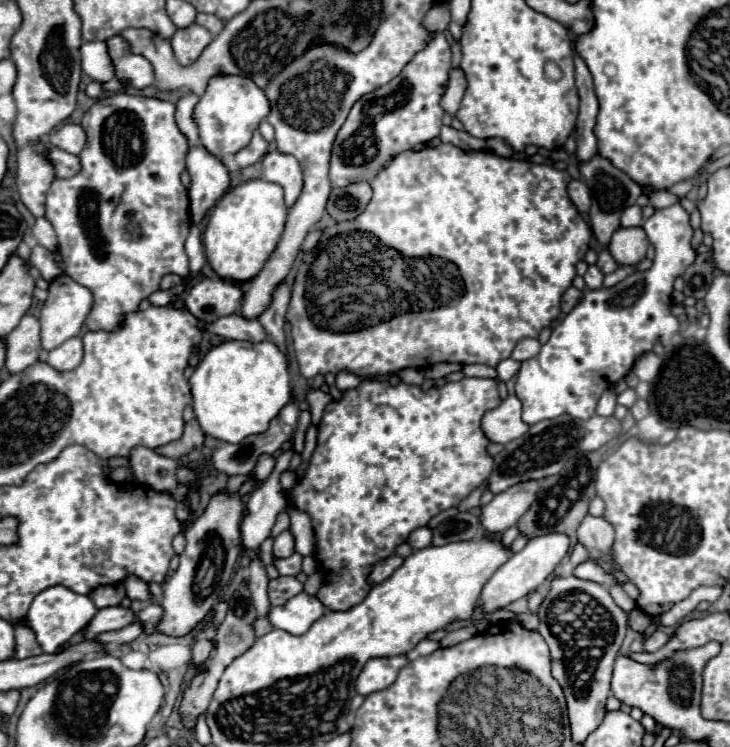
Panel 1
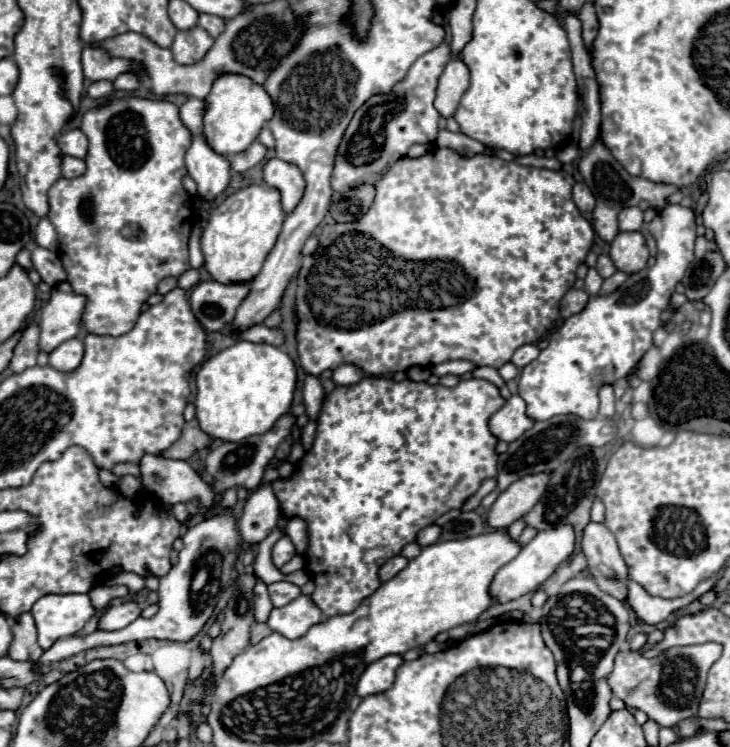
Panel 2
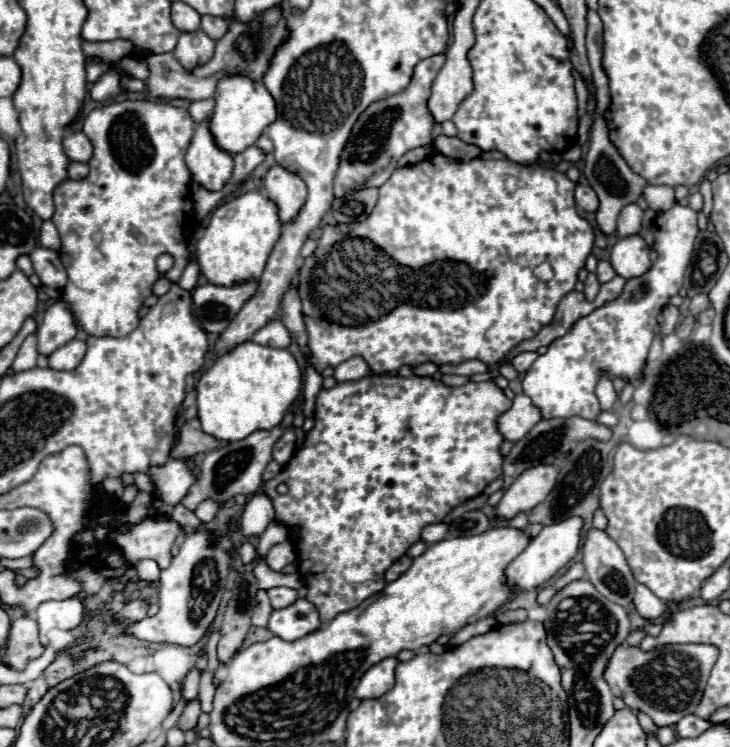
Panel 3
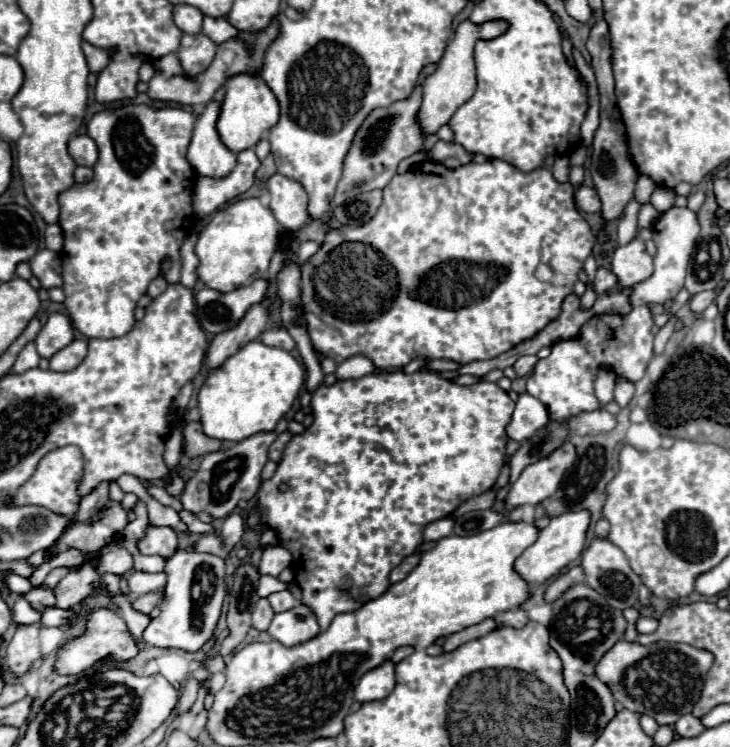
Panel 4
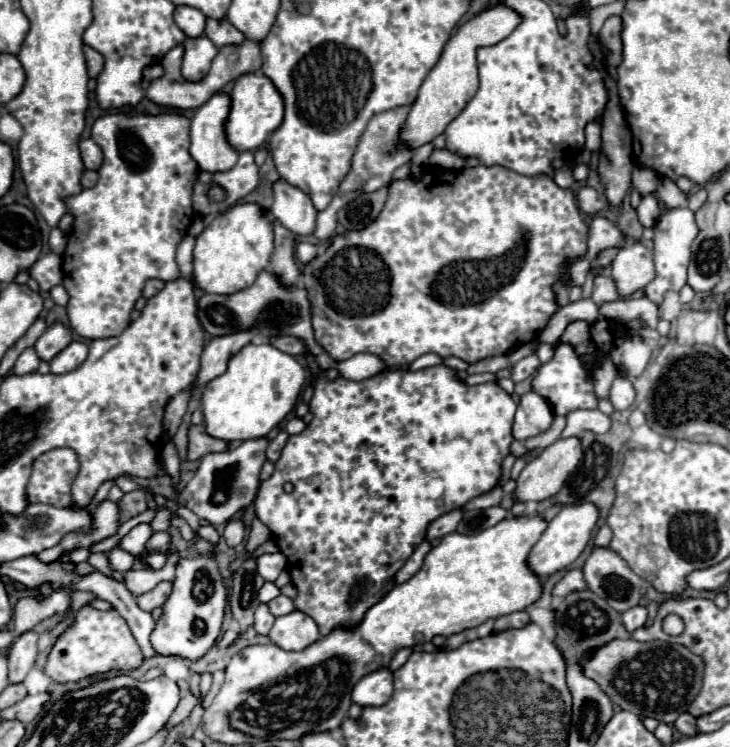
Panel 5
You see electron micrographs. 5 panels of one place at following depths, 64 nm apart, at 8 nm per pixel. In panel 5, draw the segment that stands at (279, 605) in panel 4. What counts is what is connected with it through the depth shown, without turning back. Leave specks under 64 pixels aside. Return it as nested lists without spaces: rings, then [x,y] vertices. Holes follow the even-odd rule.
[[[278,596],[268,604],[268,608],[274,616],[286,616],[288,612],[294,612],[294,602],[286,596]]]

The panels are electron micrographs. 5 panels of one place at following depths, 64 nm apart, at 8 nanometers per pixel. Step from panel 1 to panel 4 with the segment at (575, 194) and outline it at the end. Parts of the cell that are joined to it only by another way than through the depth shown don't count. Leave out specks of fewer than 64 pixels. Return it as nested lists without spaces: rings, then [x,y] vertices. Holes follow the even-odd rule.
[[[580,186],[578,188],[578,192],[576,192],[576,206],[582,212],[600,212],[600,208],[602,208],[596,190],[588,188],[588,186]]]

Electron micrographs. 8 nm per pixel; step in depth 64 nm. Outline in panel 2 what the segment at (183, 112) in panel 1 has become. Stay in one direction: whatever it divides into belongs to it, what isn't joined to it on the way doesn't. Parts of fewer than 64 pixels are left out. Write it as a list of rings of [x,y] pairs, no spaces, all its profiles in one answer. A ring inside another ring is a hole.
[[[188,98],[188,102],[180,108],[180,118],[192,134],[200,134],[200,130],[202,130],[204,108],[206,108],[206,102],[198,100],[198,98]]]

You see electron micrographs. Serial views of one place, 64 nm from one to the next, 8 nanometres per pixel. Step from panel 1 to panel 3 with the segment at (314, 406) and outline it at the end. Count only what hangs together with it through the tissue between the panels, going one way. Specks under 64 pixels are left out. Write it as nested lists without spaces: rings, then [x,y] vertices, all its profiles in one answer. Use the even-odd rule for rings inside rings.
[[[308,364],[306,378],[304,378],[304,398],[306,398],[304,416],[312,416],[314,414],[314,400],[318,396],[320,388],[322,388],[322,376],[320,376],[320,372],[312,364]]]

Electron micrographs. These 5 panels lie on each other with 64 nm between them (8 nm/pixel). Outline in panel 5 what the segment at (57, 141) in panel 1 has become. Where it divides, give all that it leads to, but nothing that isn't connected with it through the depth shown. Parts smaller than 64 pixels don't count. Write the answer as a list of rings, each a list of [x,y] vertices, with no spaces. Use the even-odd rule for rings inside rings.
[[[80,140],[80,154],[84,160],[86,170],[98,170],[104,162],[104,154],[100,152],[100,146],[94,140]]]

